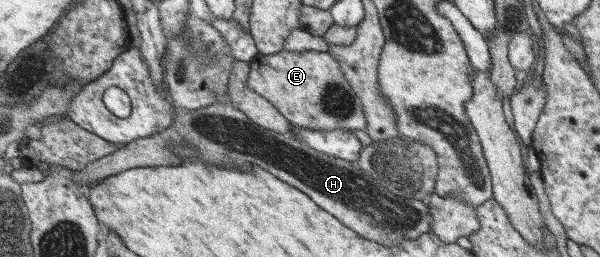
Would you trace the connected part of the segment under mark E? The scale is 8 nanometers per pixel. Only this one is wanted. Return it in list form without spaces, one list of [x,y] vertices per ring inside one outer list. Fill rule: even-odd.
[[[317,51],[256,54],[249,62],[247,87],[270,102],[292,126],[309,130],[365,130],[366,111],[362,99],[347,80],[335,55]]]

